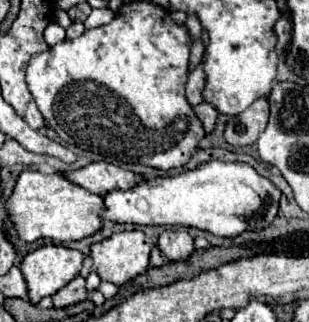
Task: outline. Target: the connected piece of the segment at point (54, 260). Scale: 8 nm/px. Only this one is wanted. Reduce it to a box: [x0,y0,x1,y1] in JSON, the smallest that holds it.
[20,244,84,304]

